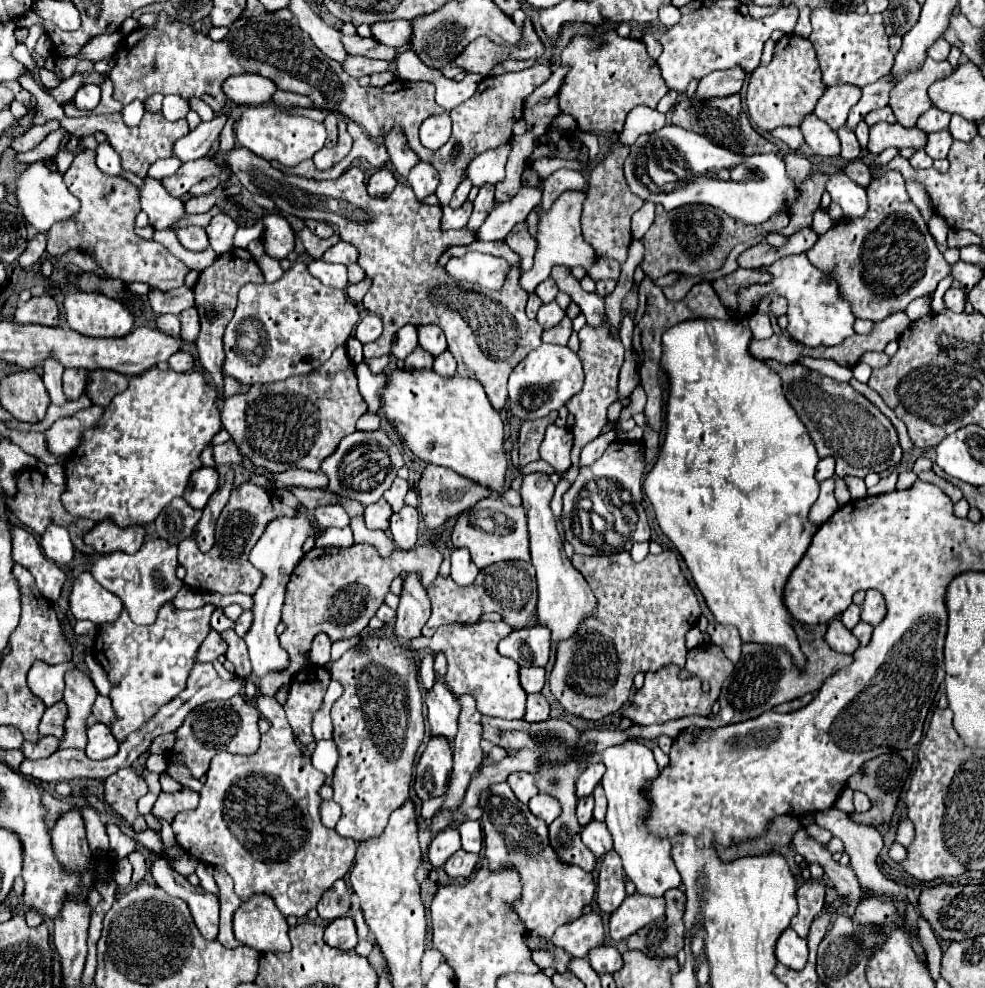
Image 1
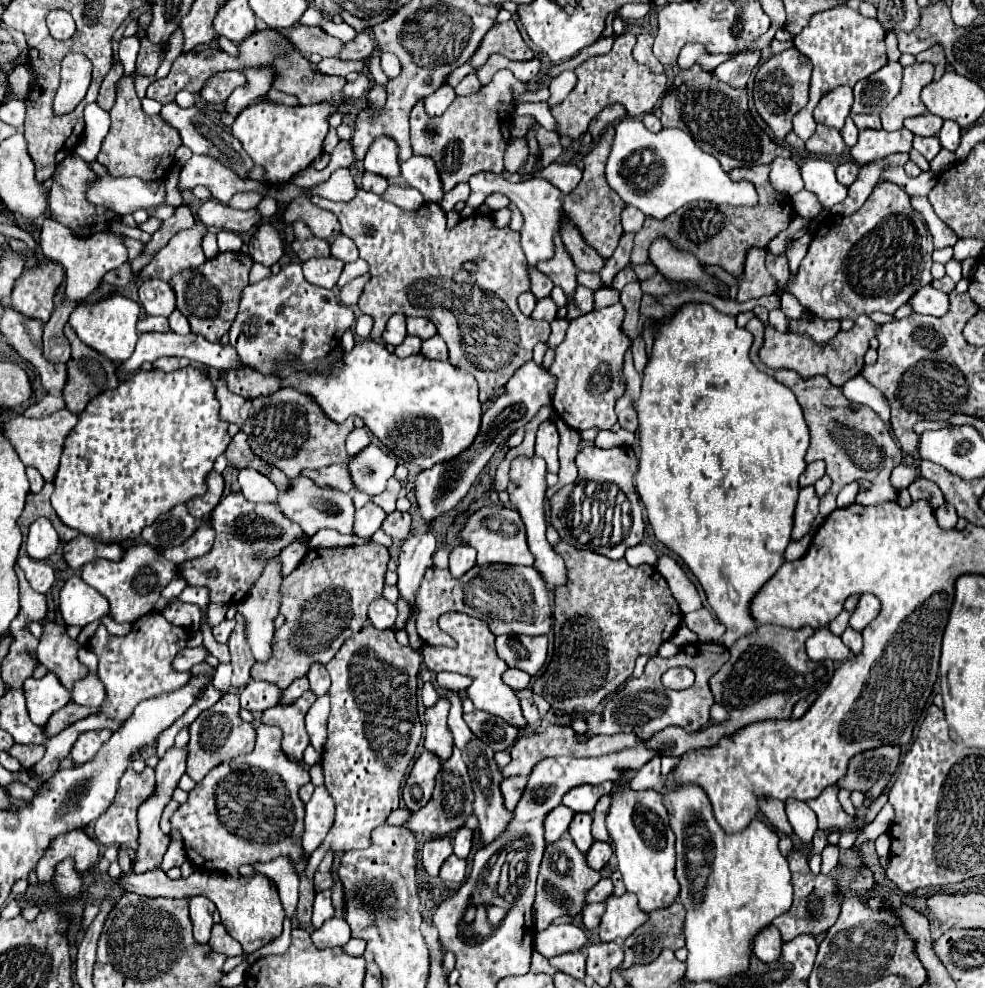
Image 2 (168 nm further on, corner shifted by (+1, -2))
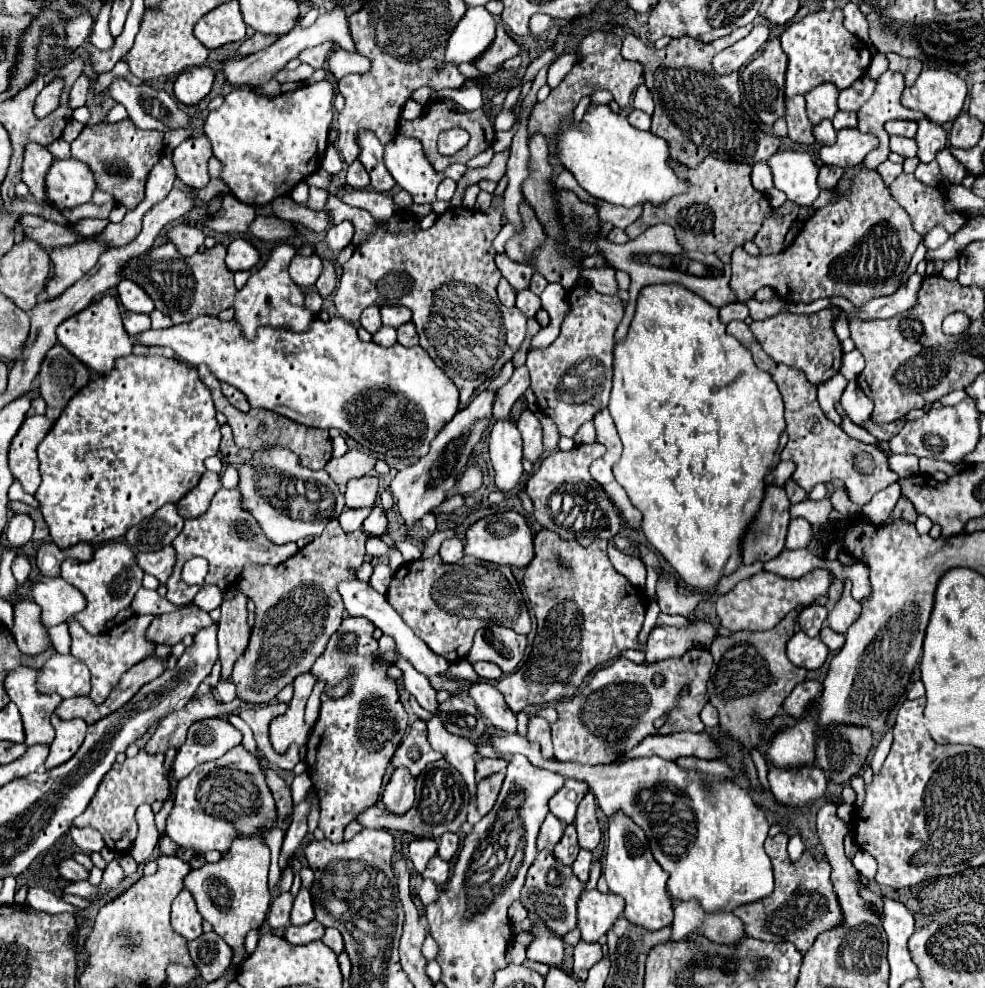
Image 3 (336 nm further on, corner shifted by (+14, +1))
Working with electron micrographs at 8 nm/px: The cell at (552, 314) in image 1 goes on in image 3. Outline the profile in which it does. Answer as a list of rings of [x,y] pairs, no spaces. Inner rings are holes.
[[[521,290],[521,292],[517,292],[517,308],[527,318],[533,318],[537,314],[537,310],[541,308],[541,300],[531,290]]]

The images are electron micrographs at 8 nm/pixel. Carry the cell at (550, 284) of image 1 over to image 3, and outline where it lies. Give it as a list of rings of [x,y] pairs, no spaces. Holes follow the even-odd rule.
[[[497,254],[495,256],[497,268],[501,270],[503,278],[515,288],[515,290],[527,290],[531,284],[531,276],[533,276],[533,268],[529,268],[527,264],[517,264],[511,262],[505,254]]]

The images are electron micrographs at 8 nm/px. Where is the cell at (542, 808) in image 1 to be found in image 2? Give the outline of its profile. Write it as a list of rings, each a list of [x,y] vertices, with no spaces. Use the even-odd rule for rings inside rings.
[[[558,805],[558,809],[552,809],[550,817],[546,817],[546,825],[544,825],[546,841],[548,843],[558,841],[568,831],[572,817],[574,817],[574,813],[570,813],[570,809],[566,809],[566,805]]]

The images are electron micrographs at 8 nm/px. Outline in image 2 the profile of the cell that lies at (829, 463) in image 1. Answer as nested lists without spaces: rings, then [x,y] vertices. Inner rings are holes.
[[[814,461],[814,463],[806,465],[806,471],[802,473],[802,477],[800,477],[798,483],[800,483],[800,487],[808,487],[814,481],[818,481],[822,475],[824,475],[824,463],[822,461]]]

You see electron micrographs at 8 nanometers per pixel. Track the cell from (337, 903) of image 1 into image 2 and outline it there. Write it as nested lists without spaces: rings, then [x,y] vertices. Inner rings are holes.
[[[330,891],[316,893],[314,913],[312,913],[314,929],[318,929],[326,919],[332,919],[332,917],[334,917],[334,907],[332,907],[332,901],[330,901]]]

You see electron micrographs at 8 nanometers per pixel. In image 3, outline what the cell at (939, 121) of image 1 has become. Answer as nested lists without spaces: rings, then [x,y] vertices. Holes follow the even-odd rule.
[[[889,120],[889,122],[885,124],[885,130],[887,130],[891,136],[897,134],[897,136],[913,138],[915,132],[917,132],[917,122],[913,122],[913,120]]]

